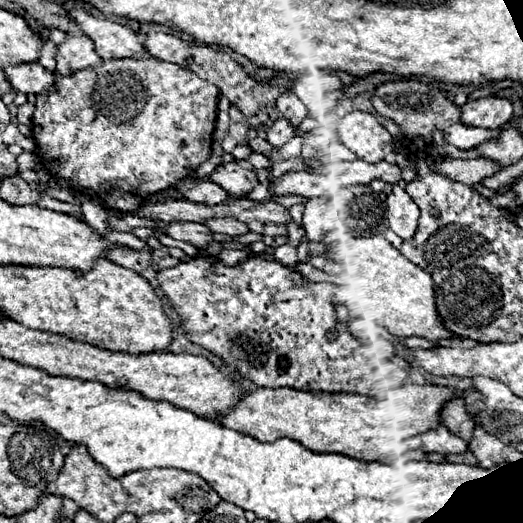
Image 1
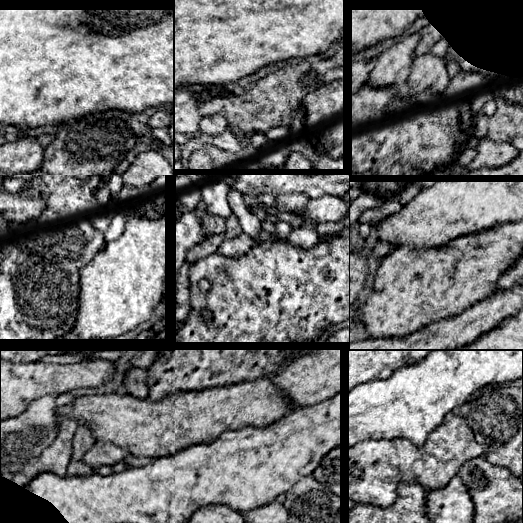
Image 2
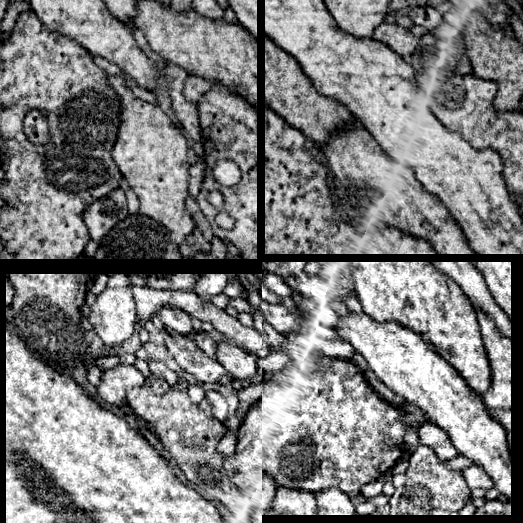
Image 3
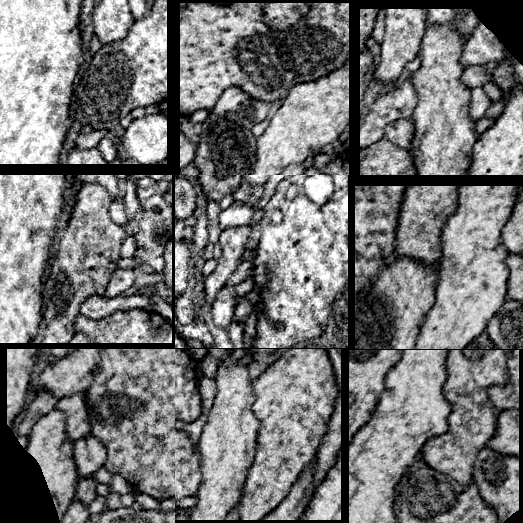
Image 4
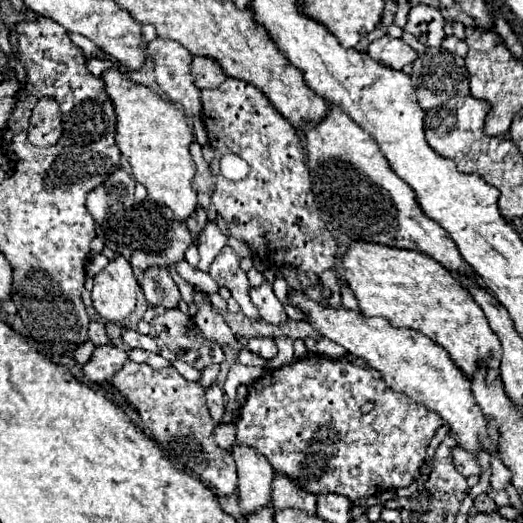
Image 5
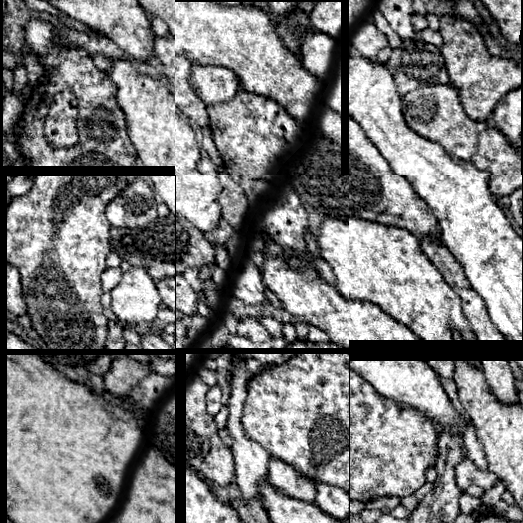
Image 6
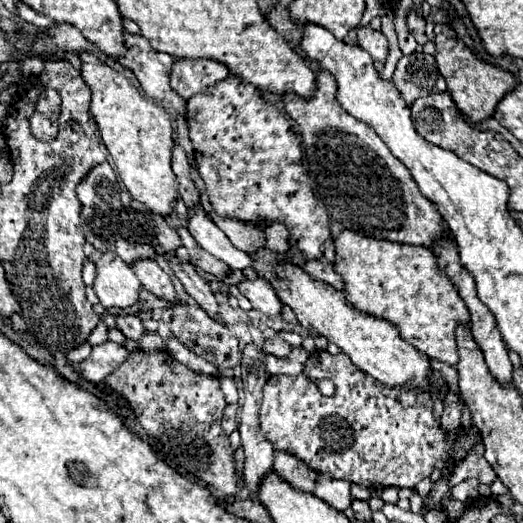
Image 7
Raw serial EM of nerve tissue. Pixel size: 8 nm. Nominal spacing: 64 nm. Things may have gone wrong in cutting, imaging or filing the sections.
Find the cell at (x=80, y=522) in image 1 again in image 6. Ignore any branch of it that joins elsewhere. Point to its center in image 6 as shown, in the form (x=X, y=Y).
(x=516, y=115)

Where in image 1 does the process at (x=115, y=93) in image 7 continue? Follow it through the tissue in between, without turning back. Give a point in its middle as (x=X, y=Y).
(x=391, y=290)

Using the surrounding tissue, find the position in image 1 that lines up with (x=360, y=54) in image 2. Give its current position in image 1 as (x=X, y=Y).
(x=162, y=32)

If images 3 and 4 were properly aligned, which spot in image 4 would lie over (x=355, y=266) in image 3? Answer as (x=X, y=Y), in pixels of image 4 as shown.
(x=287, y=365)

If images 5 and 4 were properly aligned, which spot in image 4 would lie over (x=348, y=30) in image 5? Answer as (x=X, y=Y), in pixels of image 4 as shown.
(x=516, y=230)

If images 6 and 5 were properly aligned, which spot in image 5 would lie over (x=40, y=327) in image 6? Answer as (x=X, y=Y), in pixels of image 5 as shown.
(x=27, y=319)

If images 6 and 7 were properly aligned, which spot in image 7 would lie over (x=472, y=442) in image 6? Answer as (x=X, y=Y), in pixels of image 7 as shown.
(x=470, y=434)

